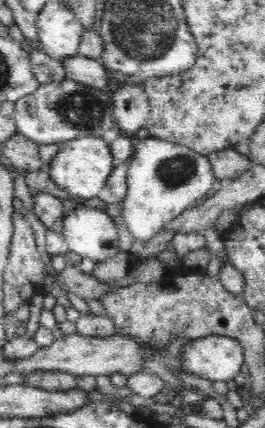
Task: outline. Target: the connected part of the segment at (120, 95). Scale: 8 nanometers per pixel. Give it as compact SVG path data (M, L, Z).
M120 86L112 96L112 113L117 128L134 136L140 128L145 128L150 113L149 99L144 88Z

